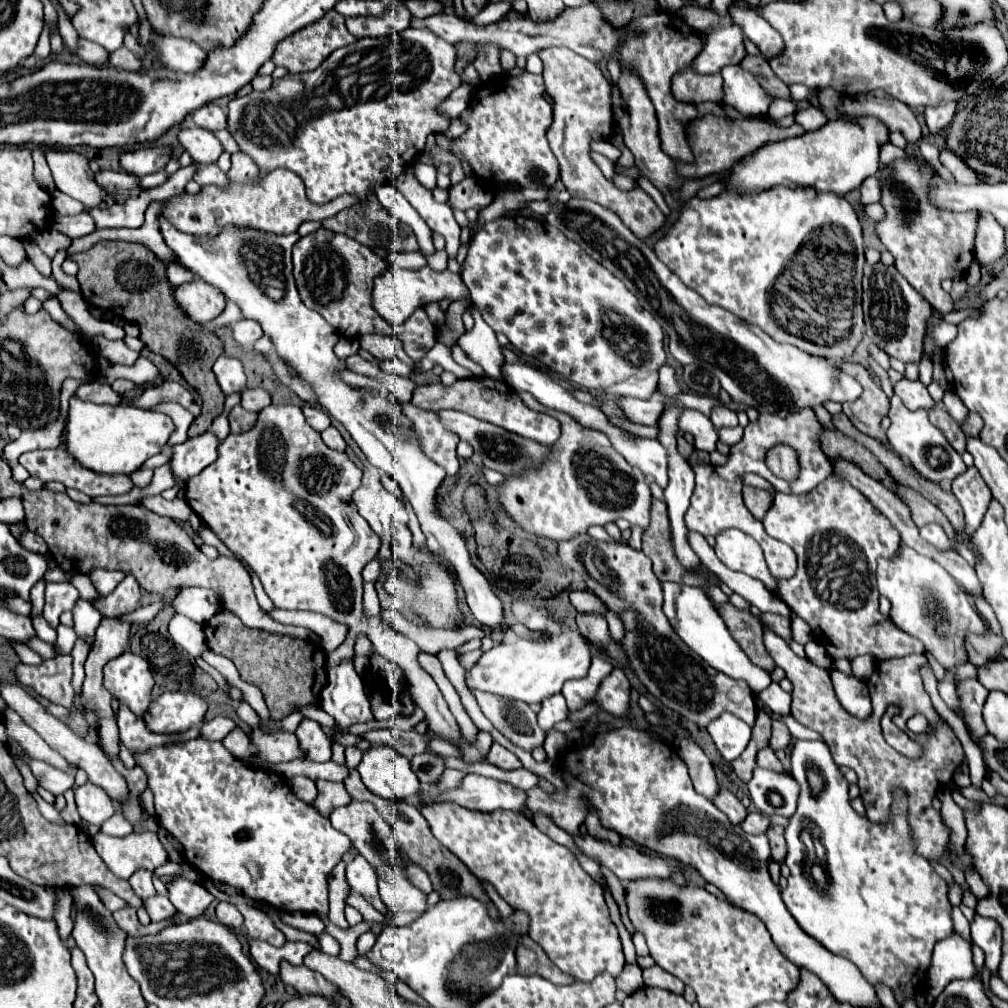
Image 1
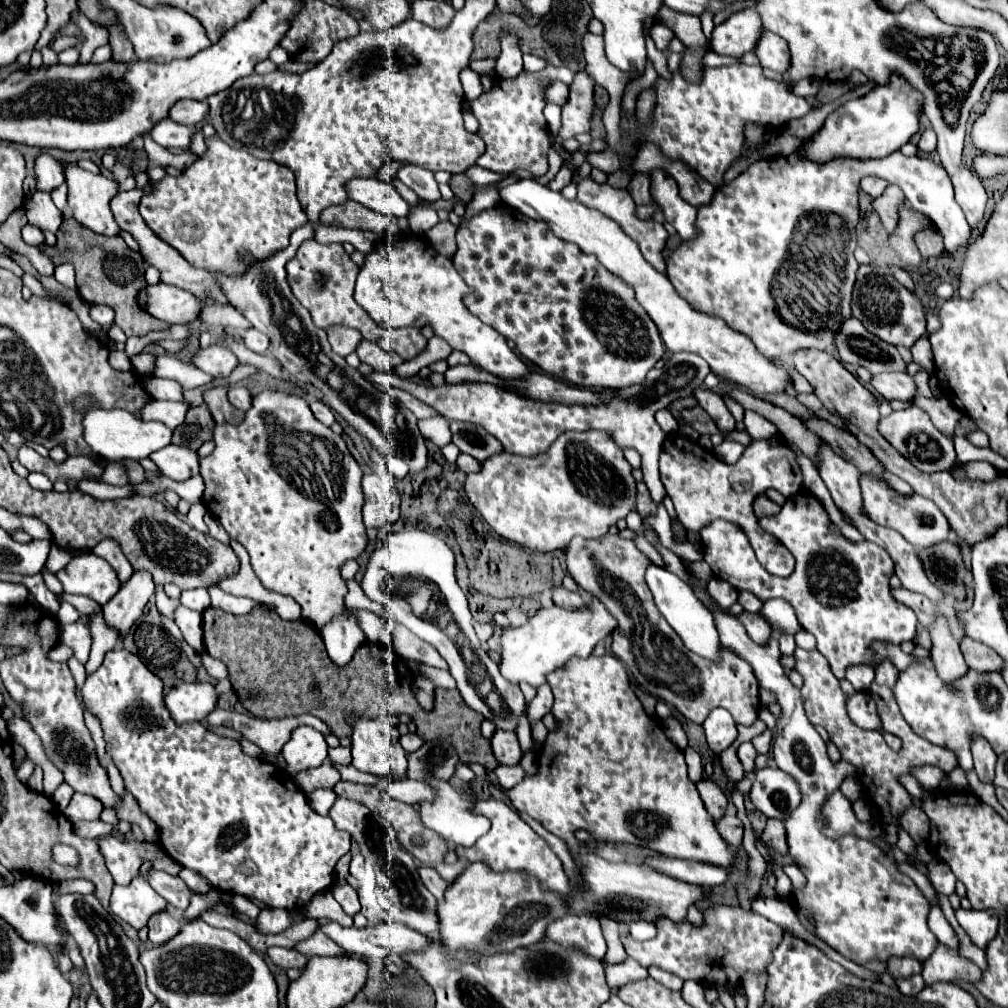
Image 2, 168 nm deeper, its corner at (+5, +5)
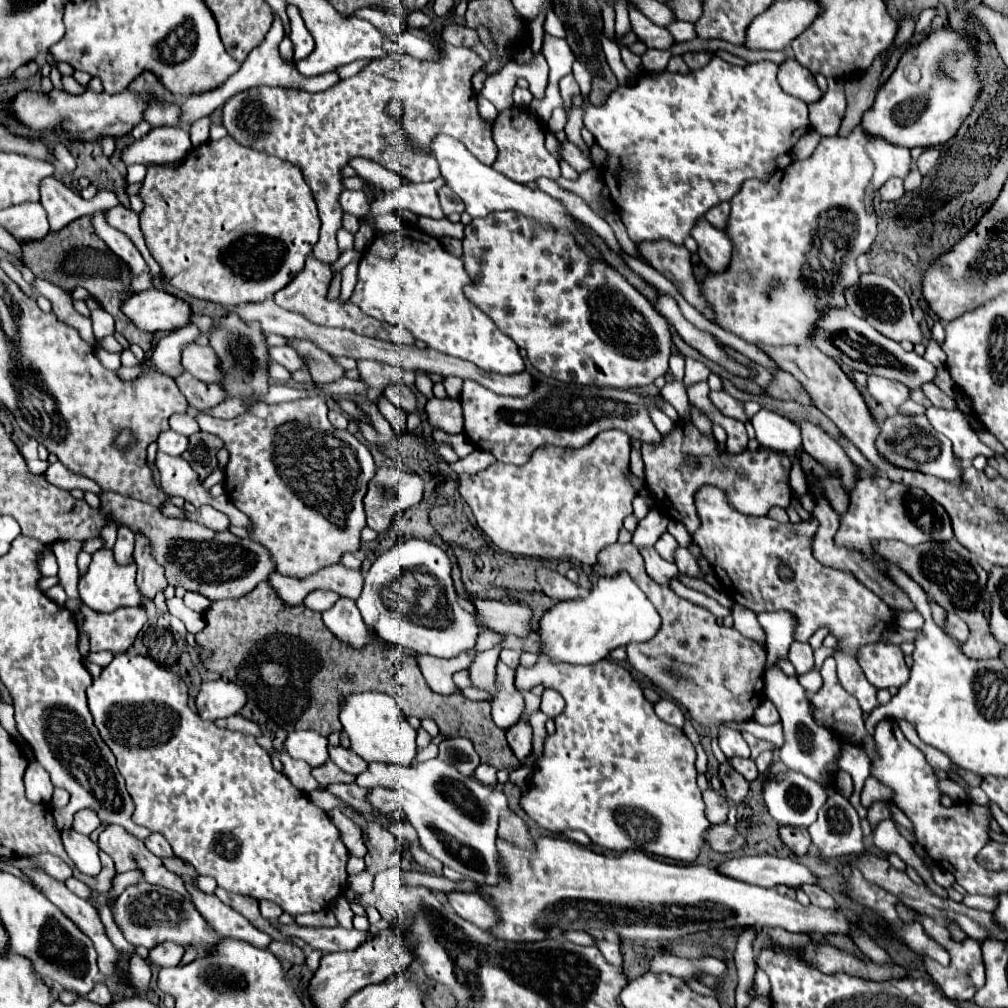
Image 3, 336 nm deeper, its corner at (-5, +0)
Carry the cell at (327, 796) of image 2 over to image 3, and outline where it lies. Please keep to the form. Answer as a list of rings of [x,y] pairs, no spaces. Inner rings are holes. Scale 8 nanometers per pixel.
[[[438,758],[426,760],[426,762],[412,762],[410,768],[400,768],[398,764],[374,762],[374,764],[368,764],[366,772],[356,776],[356,784],[362,788],[368,788],[368,790],[376,788],[376,786],[384,786],[384,788],[392,788],[392,790],[404,794],[402,810],[404,810],[408,822],[416,828],[418,838],[420,838],[420,846],[428,854],[442,860],[444,866],[454,868],[456,872],[464,874],[466,878],[476,880],[476,882],[494,884],[494,880],[498,876],[498,850],[494,844],[496,842],[498,816],[502,810],[508,808],[504,792],[500,792],[492,786],[484,786],[478,780],[474,780],[472,776],[470,778],[462,776],[454,766],[444,764]]]

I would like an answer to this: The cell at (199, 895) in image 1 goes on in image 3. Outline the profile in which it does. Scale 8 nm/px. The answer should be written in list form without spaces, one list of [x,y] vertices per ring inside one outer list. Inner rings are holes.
[[[112,824],[104,832],[100,832],[98,848],[112,856],[118,872],[126,872],[126,870],[138,868],[138,870],[142,870],[146,882],[170,888],[170,890],[178,892],[180,896],[192,900],[190,892],[186,890],[186,886],[182,882],[182,878],[178,874],[174,874],[174,872],[168,872],[162,866],[162,860],[158,856],[154,856],[144,846],[142,840],[138,840],[132,834],[128,834],[122,826],[114,826]]]

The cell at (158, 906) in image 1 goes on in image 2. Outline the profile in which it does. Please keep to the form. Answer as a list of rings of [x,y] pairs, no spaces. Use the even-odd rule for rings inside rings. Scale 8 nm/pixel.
[[[164,911],[164,913],[158,913],[154,915],[150,921],[148,921],[148,941],[152,945],[160,945],[160,943],[166,943],[168,939],[172,939],[176,933],[180,933],[180,927],[182,923],[178,919],[172,917],[170,911]]]

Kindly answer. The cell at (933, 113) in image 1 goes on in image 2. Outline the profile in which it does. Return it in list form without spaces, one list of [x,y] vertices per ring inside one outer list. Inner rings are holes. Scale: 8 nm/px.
[[[926,129],[918,141],[918,151],[924,151],[924,153],[932,153],[936,149],[936,133],[932,129]]]

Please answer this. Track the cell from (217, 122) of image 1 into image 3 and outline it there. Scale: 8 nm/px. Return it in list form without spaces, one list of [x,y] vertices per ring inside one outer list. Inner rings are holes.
[[[158,100],[150,102],[150,108],[144,112],[144,120],[152,126],[180,126],[182,108],[178,104],[164,104]]]

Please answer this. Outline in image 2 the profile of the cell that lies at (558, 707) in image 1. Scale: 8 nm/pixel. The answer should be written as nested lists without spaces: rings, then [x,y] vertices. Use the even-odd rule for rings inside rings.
[[[540,685],[538,687],[538,695],[528,703],[528,719],[530,721],[542,719],[546,713],[550,713],[552,703],[554,703],[554,697],[552,697],[550,687],[548,685]]]

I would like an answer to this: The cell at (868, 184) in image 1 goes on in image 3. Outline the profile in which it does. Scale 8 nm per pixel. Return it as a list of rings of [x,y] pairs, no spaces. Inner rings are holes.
[[[890,178],[886,184],[880,186],[878,194],[880,194],[882,200],[898,200],[898,198],[902,198],[902,194],[904,194],[902,180],[898,180],[898,178]]]

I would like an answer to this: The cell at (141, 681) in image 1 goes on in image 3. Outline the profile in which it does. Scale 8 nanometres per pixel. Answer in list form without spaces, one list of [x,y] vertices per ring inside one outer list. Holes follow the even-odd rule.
[[[124,652],[124,654],[114,656],[114,660],[92,682],[92,686],[88,688],[86,694],[88,694],[90,712],[94,716],[94,724],[100,730],[100,736],[104,738],[104,742],[114,752],[114,756],[118,760],[118,770],[126,780],[128,794],[132,796],[132,800],[136,804],[136,812],[134,812],[132,820],[140,826],[146,826],[150,832],[162,834],[170,842],[174,854],[178,858],[182,858],[184,862],[192,864],[198,874],[212,876],[218,882],[218,886],[228,890],[228,892],[244,894],[244,896],[250,896],[250,898],[256,898],[256,900],[270,900],[292,916],[294,914],[306,914],[306,912],[320,912],[320,910],[328,908],[328,904],[346,890],[346,878],[348,878],[346,862],[350,858],[350,852],[344,846],[338,828],[330,822],[328,814],[324,810],[320,810],[318,806],[314,806],[310,802],[310,798],[302,790],[298,790],[284,774],[280,774],[272,768],[270,754],[256,744],[256,738],[244,736],[244,734],[232,732],[232,730],[222,730],[212,720],[198,718],[196,712],[192,708],[188,708],[188,690],[186,690],[186,684],[180,676],[174,676],[170,670],[160,668],[150,658]]]

